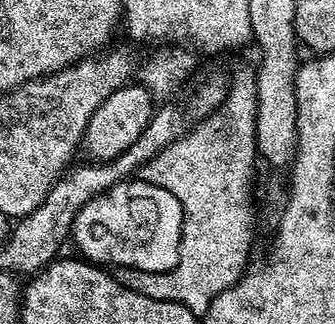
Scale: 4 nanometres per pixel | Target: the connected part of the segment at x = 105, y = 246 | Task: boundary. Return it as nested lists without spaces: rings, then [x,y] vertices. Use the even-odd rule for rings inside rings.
[[[138,177],[125,179],[88,201],[81,213],[77,213],[70,233],[84,260],[107,269],[130,269],[140,273],[173,270],[182,236],[181,201],[177,201],[169,189],[161,189]]]

